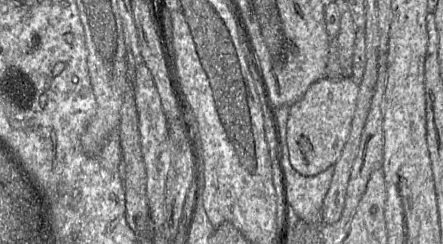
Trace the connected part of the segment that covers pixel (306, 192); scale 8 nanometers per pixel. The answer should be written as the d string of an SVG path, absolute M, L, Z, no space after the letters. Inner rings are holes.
M290 106L277 109L277 122L280 133L278 159L286 179L286 200L299 219L307 224L323 224L321 209L330 187L333 166L314 176L302 176L291 166L286 143L287 121Z

